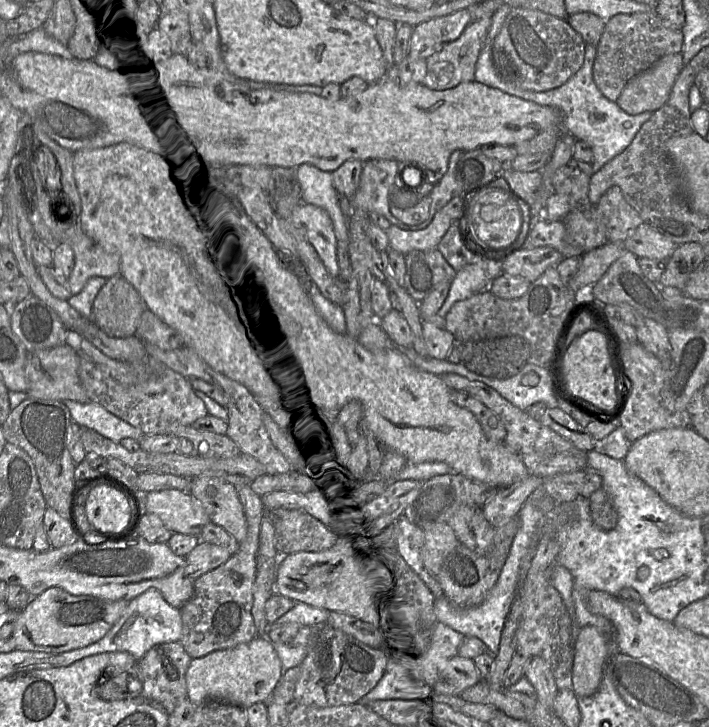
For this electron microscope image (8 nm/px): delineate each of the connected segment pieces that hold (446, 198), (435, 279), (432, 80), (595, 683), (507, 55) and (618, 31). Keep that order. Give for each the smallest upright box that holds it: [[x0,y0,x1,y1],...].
[[426,150,464,223],[404,249,457,303],[422,16,492,91],[572,626,610,697],[492,8,586,92],[593,12,683,100]]

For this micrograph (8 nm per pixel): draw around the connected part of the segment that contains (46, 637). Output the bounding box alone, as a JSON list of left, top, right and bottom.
[11,587,129,653]

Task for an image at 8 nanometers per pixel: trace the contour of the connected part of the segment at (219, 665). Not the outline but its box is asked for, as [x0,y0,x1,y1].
[186,637,284,708]

